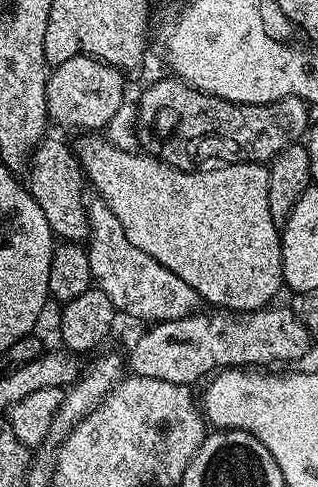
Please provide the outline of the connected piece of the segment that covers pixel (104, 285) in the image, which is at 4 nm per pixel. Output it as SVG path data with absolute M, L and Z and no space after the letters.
M98 196L87 199L88 236L86 249L90 256L90 272L95 289L106 292L116 305L121 315L129 314L132 318L141 318L144 324L155 324L166 320L186 318L201 309L202 300L186 280L174 276L170 268L158 264L154 256L146 256L142 248L134 248L130 240L126 240L126 232L122 224L118 224L118 216L110 212L110 208Z

